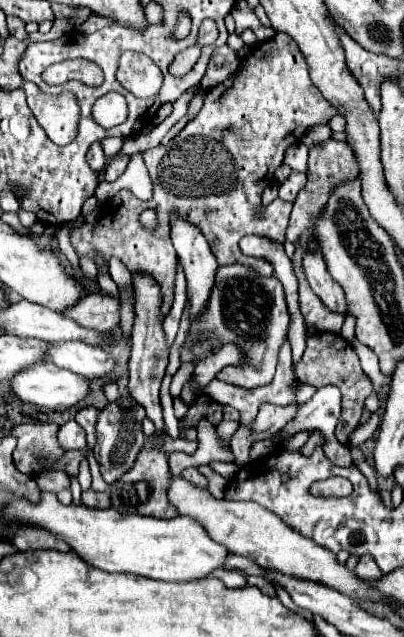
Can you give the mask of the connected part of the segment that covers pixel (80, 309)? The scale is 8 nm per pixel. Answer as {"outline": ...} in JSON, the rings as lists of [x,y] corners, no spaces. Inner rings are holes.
{"outline":[[[94,293],[84,297],[78,307],[72,307],[72,311],[64,315],[74,319],[82,327],[110,331],[120,325],[120,299],[106,293]]]}

